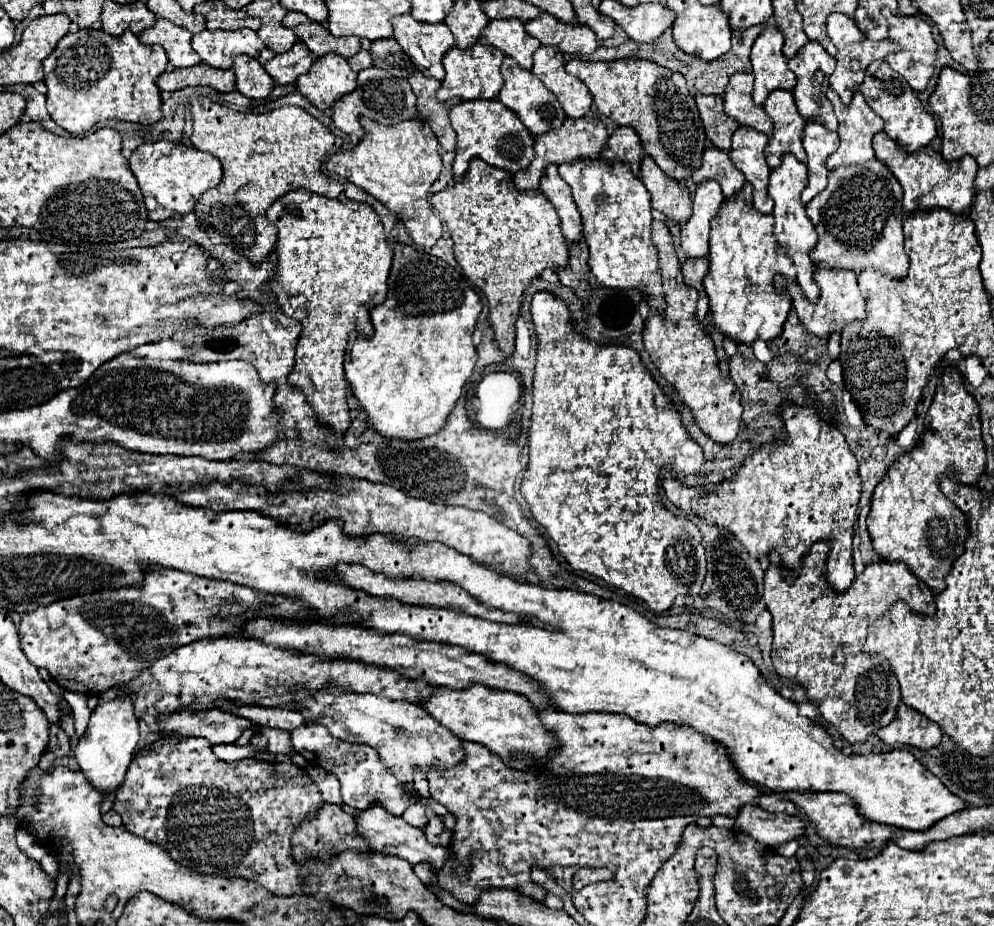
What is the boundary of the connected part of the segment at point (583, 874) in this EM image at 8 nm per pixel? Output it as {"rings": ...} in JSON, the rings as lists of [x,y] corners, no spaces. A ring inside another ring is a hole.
{"rings":[[[581,868],[573,877],[573,888],[578,891],[588,884],[611,880],[614,874],[608,868]]]}

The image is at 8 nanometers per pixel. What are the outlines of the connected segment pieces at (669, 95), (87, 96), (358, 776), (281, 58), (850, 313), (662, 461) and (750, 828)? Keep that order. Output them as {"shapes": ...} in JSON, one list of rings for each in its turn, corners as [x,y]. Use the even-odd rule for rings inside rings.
{"shapes":[[[[638,58],[616,62],[570,60],[566,64],[566,72],[588,86],[600,114],[610,116],[618,126],[630,126],[638,132],[644,152],[668,178],[680,182],[690,178],[694,168],[700,168],[708,140],[694,98],[690,96],[680,72],[672,72]]],[[[78,30],[66,34],[42,62],[48,86],[48,114],[70,134],[86,134],[98,122],[116,118],[152,126],[162,118],[162,100],[156,78],[166,70],[168,56],[158,46],[146,46],[136,34],[110,36],[104,30]]],[[[304,724],[290,732],[292,736],[292,748],[302,754],[308,764],[320,766],[328,772],[332,772],[342,786],[342,800],[344,804],[362,810],[364,806],[372,802],[380,802],[384,808],[388,808],[392,814],[400,816],[410,804],[420,802],[420,796],[416,790],[406,790],[402,782],[386,768],[386,764],[380,760],[378,750],[368,744],[350,744],[340,738],[334,738],[328,734],[328,730],[320,724]]],[[[296,42],[288,52],[276,54],[270,62],[264,64],[266,72],[274,78],[276,84],[292,84],[298,76],[306,74],[312,66],[314,58],[304,42]]],[[[816,268],[814,272],[814,280],[820,288],[820,300],[816,304],[804,300],[804,296],[800,294],[800,288],[796,286],[796,282],[790,282],[786,280],[784,276],[776,276],[774,280],[774,288],[776,290],[784,290],[790,294],[792,298],[792,306],[804,326],[806,332],[818,336],[818,338],[828,338],[830,334],[834,332],[840,332],[846,324],[852,324],[852,322],[864,322],[866,318],[866,304],[864,304],[864,298],[858,290],[858,282],[856,282],[856,274],[850,272],[850,270],[824,270],[824,268]]],[[[536,292],[534,294],[534,298],[532,298],[532,322],[534,322],[536,340],[538,340],[538,352],[536,352],[536,368],[534,368],[534,382],[532,382],[532,390],[534,390],[532,424],[528,430],[528,434],[530,434],[530,460],[528,460],[528,468],[524,472],[524,478],[522,478],[520,494],[524,496],[526,504],[530,506],[534,520],[546,528],[550,538],[558,544],[560,554],[566,558],[566,562],[574,570],[588,572],[592,576],[602,578],[604,582],[608,582],[612,586],[626,590],[628,594],[644,600],[648,604],[648,608],[654,610],[656,614],[662,614],[664,610],[668,610],[678,594],[682,594],[682,596],[700,594],[702,580],[706,574],[706,552],[702,546],[702,534],[696,526],[692,526],[690,520],[686,520],[684,516],[678,518],[670,510],[666,510],[666,506],[662,502],[662,478],[664,478],[664,474],[676,474],[676,476],[700,474],[700,470],[704,468],[702,448],[688,438],[688,434],[680,422],[680,414],[670,406],[670,400],[666,398],[666,394],[652,380],[650,372],[642,364],[636,350],[626,348],[626,346],[598,346],[598,344],[584,340],[580,334],[574,332],[574,328],[570,324],[568,306],[548,292]]],[[[744,804],[736,816],[734,828],[752,836],[764,846],[778,846],[804,834],[806,822],[800,816],[768,814],[756,804]]]]}

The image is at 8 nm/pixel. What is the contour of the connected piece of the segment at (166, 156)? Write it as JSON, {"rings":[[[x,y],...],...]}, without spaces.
{"rings":[[[164,140],[138,146],[128,162],[140,184],[148,216],[154,222],[194,212],[198,198],[208,188],[216,188],[222,180],[222,164],[212,154],[204,154],[192,146],[164,142]]]}

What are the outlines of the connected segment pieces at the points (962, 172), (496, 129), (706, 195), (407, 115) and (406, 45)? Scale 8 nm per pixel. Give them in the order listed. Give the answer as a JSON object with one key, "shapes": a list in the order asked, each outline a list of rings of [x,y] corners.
{"shapes":[[[[884,132],[876,134],[874,142],[874,154],[888,170],[894,174],[894,178],[900,182],[904,190],[902,208],[906,214],[912,214],[916,210],[936,210],[946,208],[954,214],[964,214],[966,208],[972,204],[974,198],[974,178],[978,172],[976,160],[964,156],[960,162],[944,162],[940,152],[926,146],[924,150],[918,150],[916,154],[902,152]]],[[[466,100],[452,108],[450,122],[458,134],[456,158],[452,174],[456,180],[464,176],[472,158],[482,158],[486,164],[502,168],[510,174],[526,170],[534,156],[534,136],[528,134],[524,124],[498,100]]],[[[702,182],[694,194],[692,216],[682,224],[682,250],[688,258],[708,256],[708,236],[712,220],[718,216],[722,206],[722,190],[716,182]]],[[[366,68],[362,72],[358,72],[358,88],[354,90],[354,94],[348,94],[344,98],[340,98],[334,106],[332,106],[332,122],[338,130],[346,132],[346,134],[354,134],[356,138],[364,138],[364,128],[360,124],[360,118],[370,118],[378,124],[398,124],[402,120],[414,120],[416,118],[416,96],[408,84],[408,80],[402,78],[394,78],[390,76],[386,70],[380,68]]],[[[410,14],[392,18],[394,38],[410,56],[414,66],[436,80],[444,78],[442,58],[454,46],[452,32],[446,24],[422,24]]]]}

